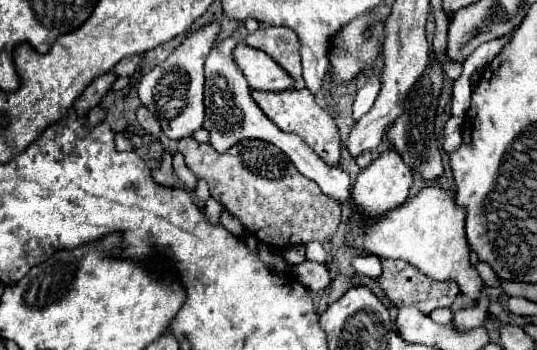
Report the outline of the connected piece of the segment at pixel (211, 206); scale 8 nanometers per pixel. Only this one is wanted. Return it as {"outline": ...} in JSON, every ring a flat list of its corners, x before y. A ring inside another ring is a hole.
{"outline":[[209,197,209,199,205,201,205,217,207,217,209,221,213,221,213,223,221,223,221,221,219,221,221,209,223,209,223,205,217,203,213,197]]}

